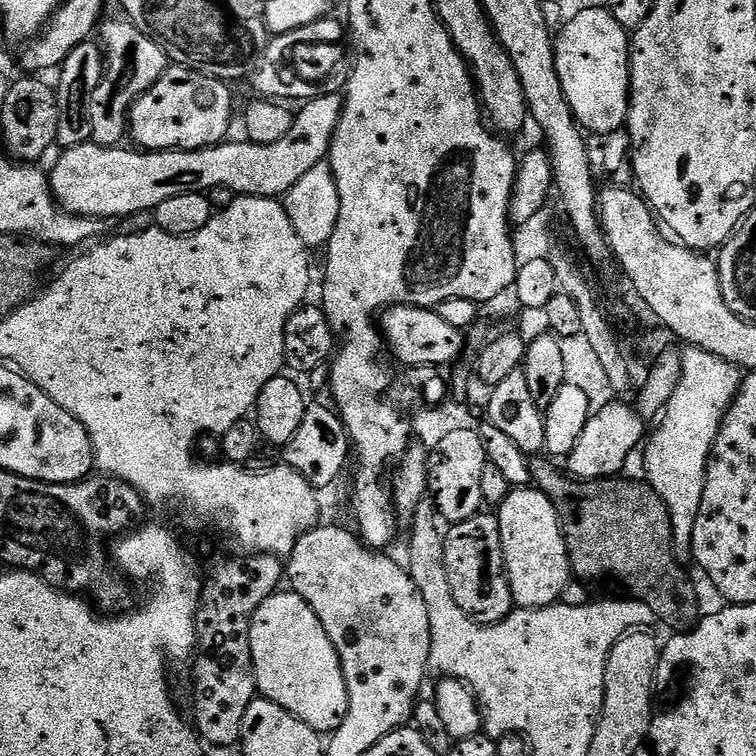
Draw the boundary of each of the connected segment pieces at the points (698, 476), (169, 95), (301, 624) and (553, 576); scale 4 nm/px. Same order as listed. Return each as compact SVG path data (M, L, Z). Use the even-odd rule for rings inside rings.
M691 346L683 349L680 365L680 381L659 417L660 429L653 434L652 441L650 436L643 445L642 453L646 483L660 495L662 502L666 502L672 523L676 559L684 562L692 555L694 522L698 522L698 510L702 510L708 459L712 456L712 447L724 415L740 388L742 372L730 362Z
M170 66L132 104L128 113L128 132L141 149L150 152L179 150L193 152L221 143L232 124L232 92L223 80L216 80L189 68Z
M278 590L273 596L266 598L262 606L258 606L248 633L252 670L256 673L259 695L282 706L282 710L294 714L294 718L306 722L306 726L310 726L315 732L331 734L338 731L348 713L348 687L338 654L312 607L297 592Z
M535 486L512 488L498 506L500 537L504 565L508 571L508 585L512 591L512 603L516 608L545 608L563 597L566 586L573 579L572 567L566 554L566 542L560 529L560 519L546 494Z

